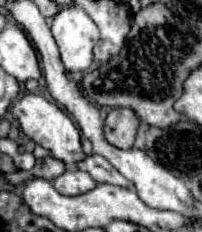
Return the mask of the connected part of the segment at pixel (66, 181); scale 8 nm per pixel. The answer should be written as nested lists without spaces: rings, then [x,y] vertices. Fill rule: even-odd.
[[[67,169],[61,177],[53,179],[53,187],[61,195],[81,195],[85,191],[91,191],[97,183],[93,177],[81,169]]]

